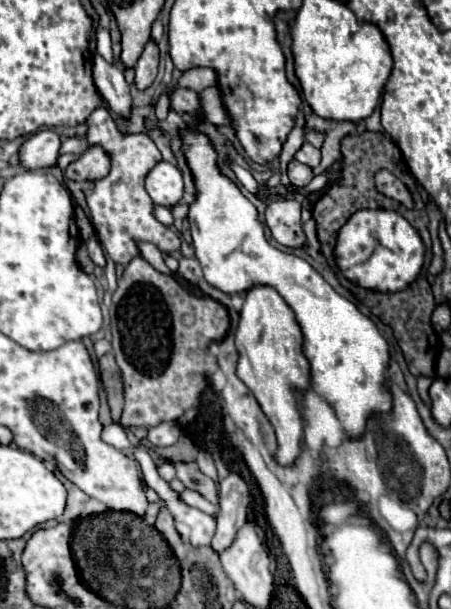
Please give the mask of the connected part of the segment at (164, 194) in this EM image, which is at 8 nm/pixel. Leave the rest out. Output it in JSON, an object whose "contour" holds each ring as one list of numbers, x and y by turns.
{"contour":[[159,161,145,177,145,189,155,205,173,207,183,197,183,177,173,163]]}

